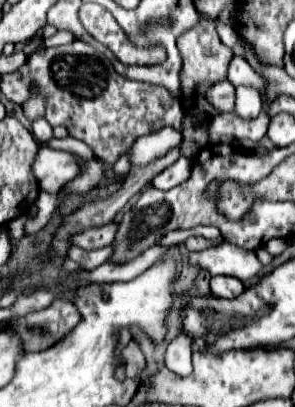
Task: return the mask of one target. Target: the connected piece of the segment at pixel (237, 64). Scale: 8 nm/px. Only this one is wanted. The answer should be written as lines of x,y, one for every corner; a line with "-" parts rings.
233,56
229,62
229,82
233,86
247,84
263,92
263,76
259,76
241,56

